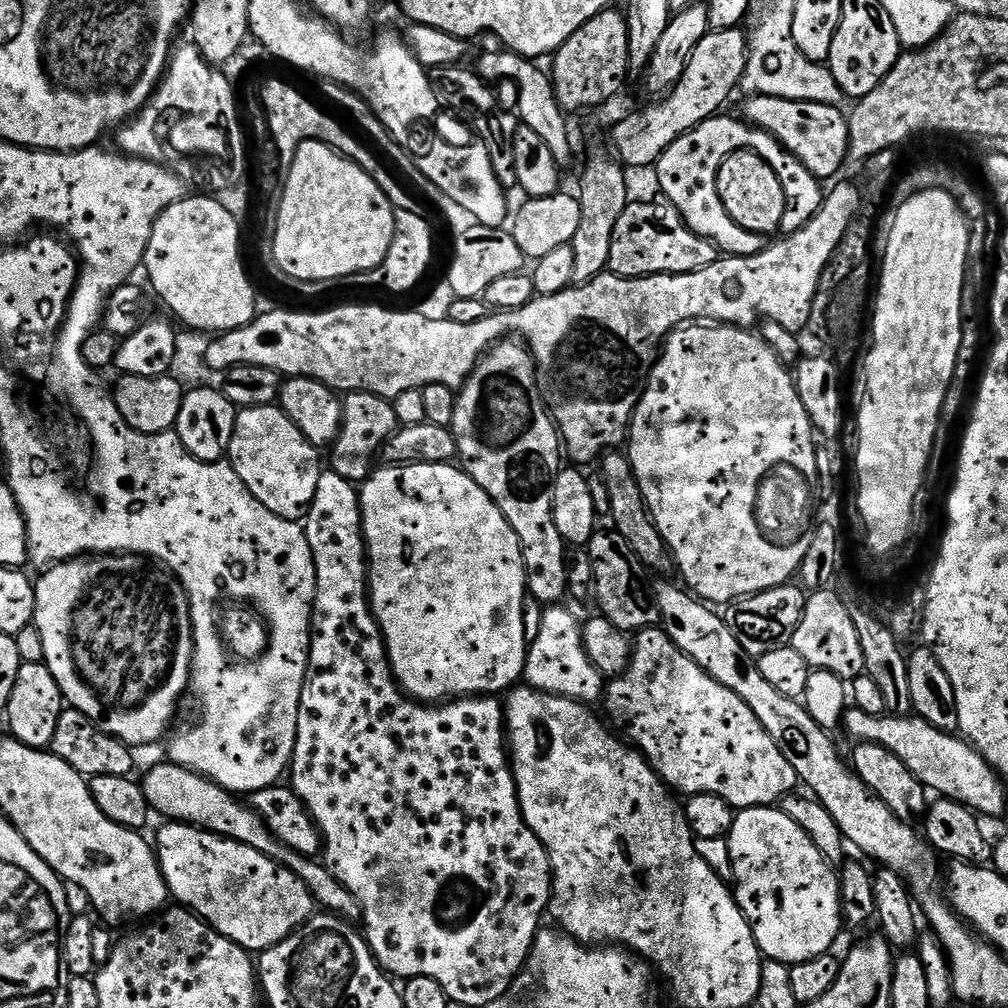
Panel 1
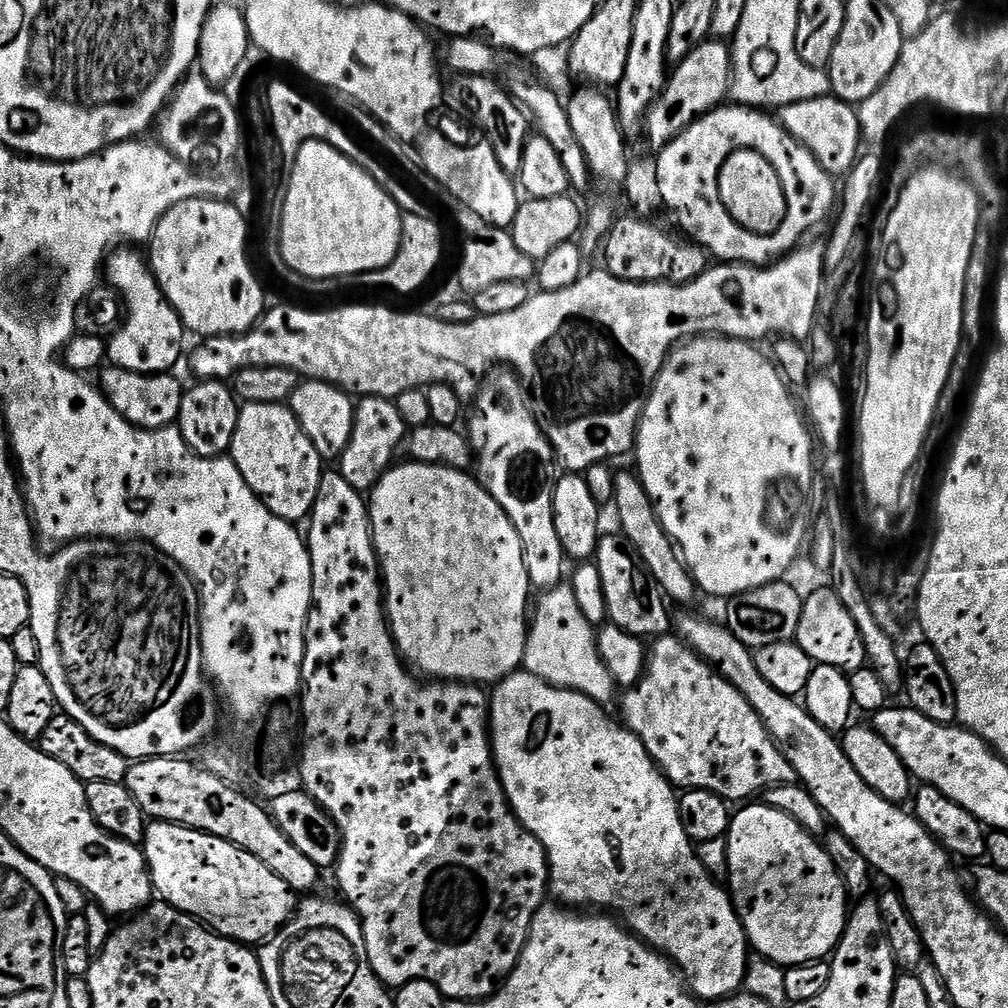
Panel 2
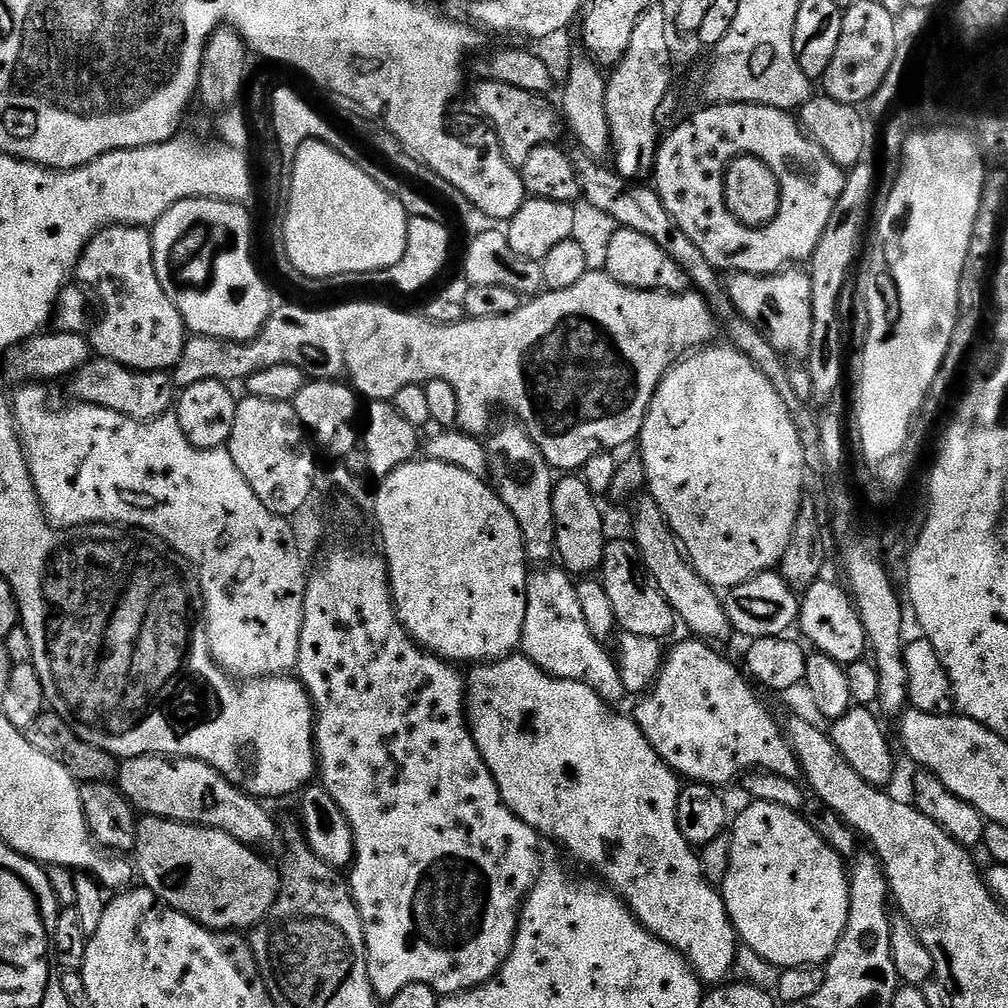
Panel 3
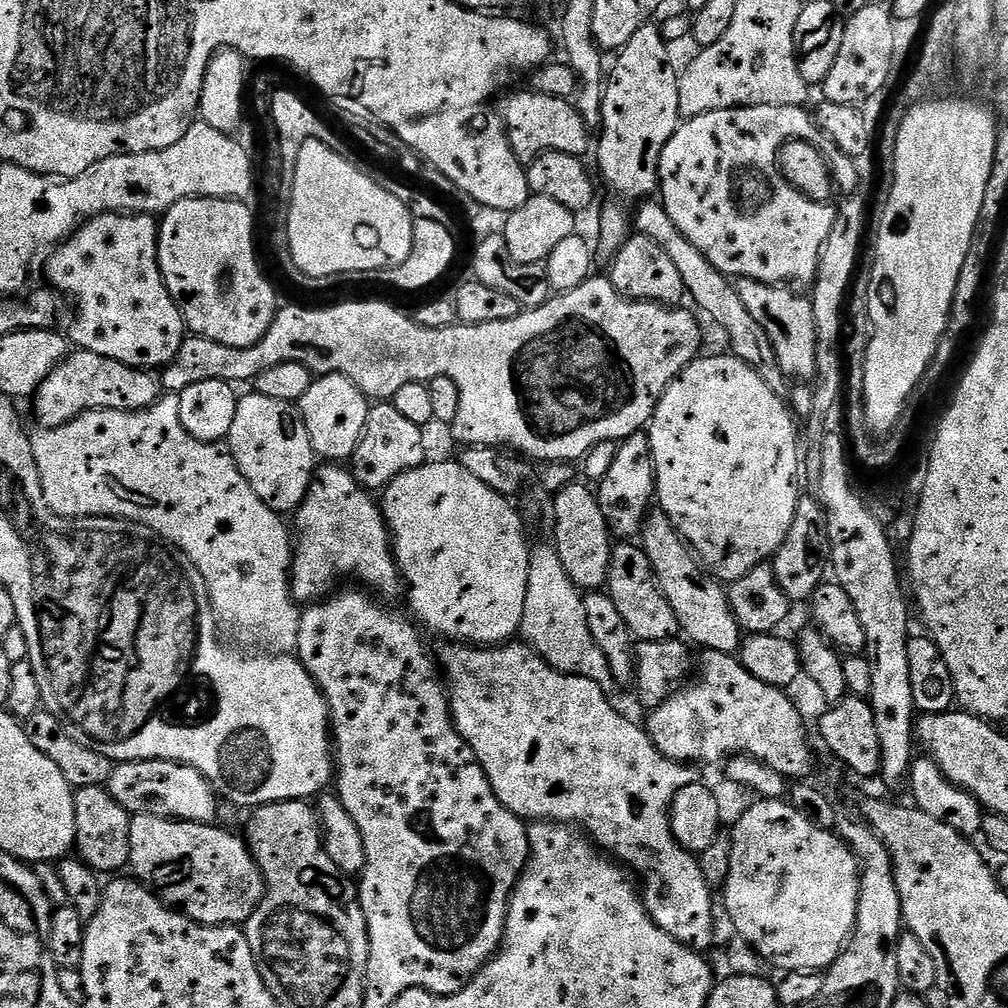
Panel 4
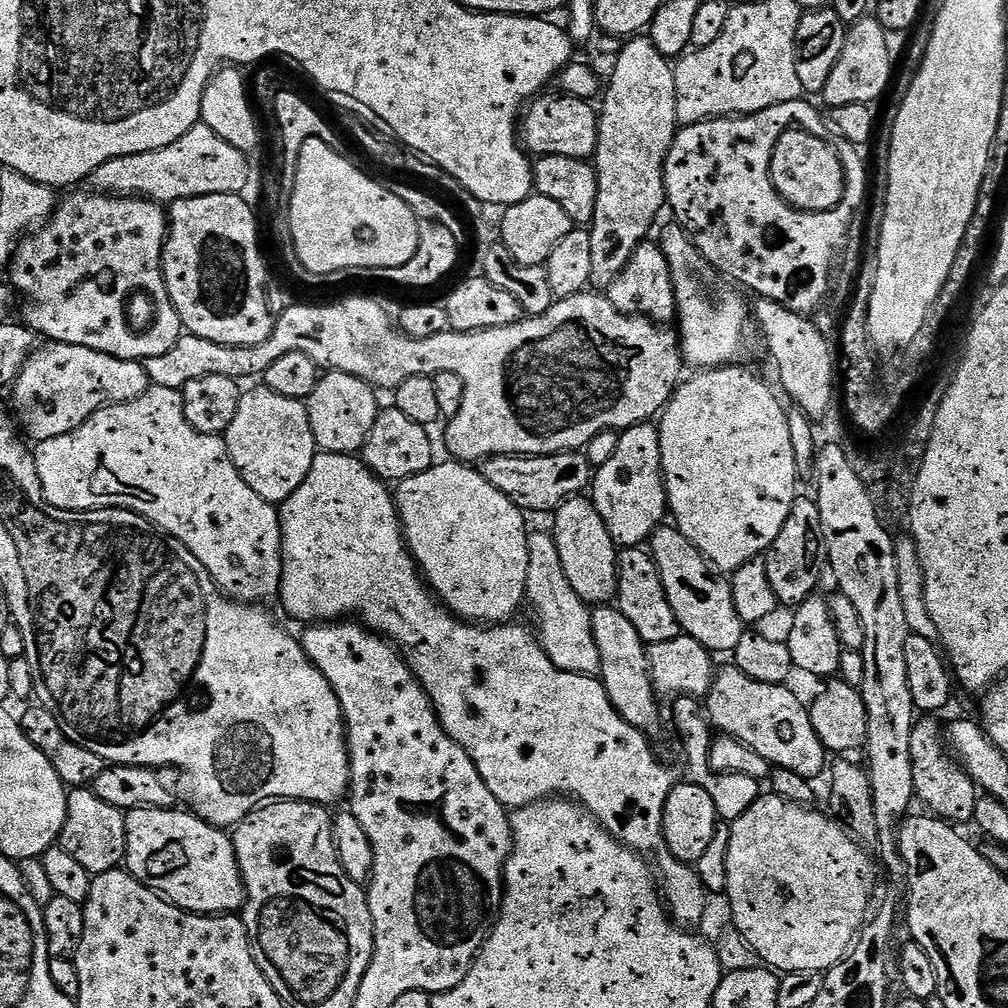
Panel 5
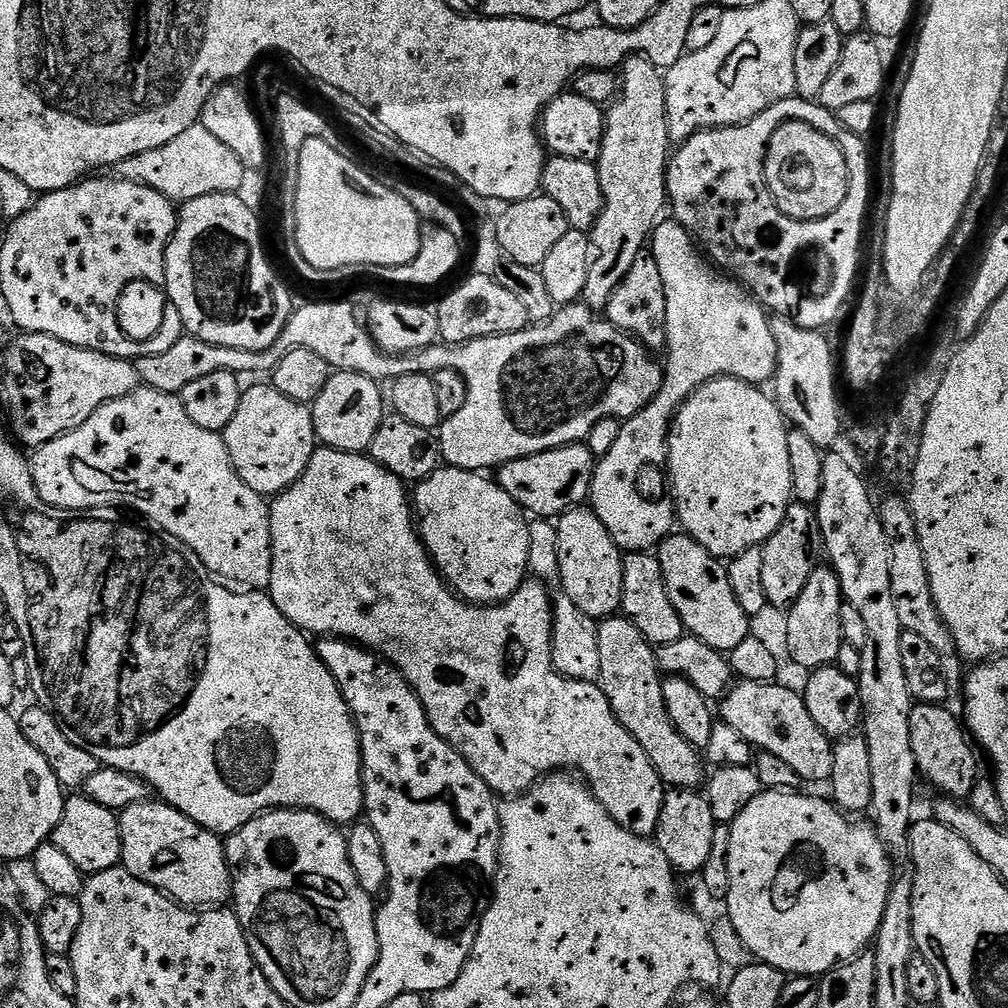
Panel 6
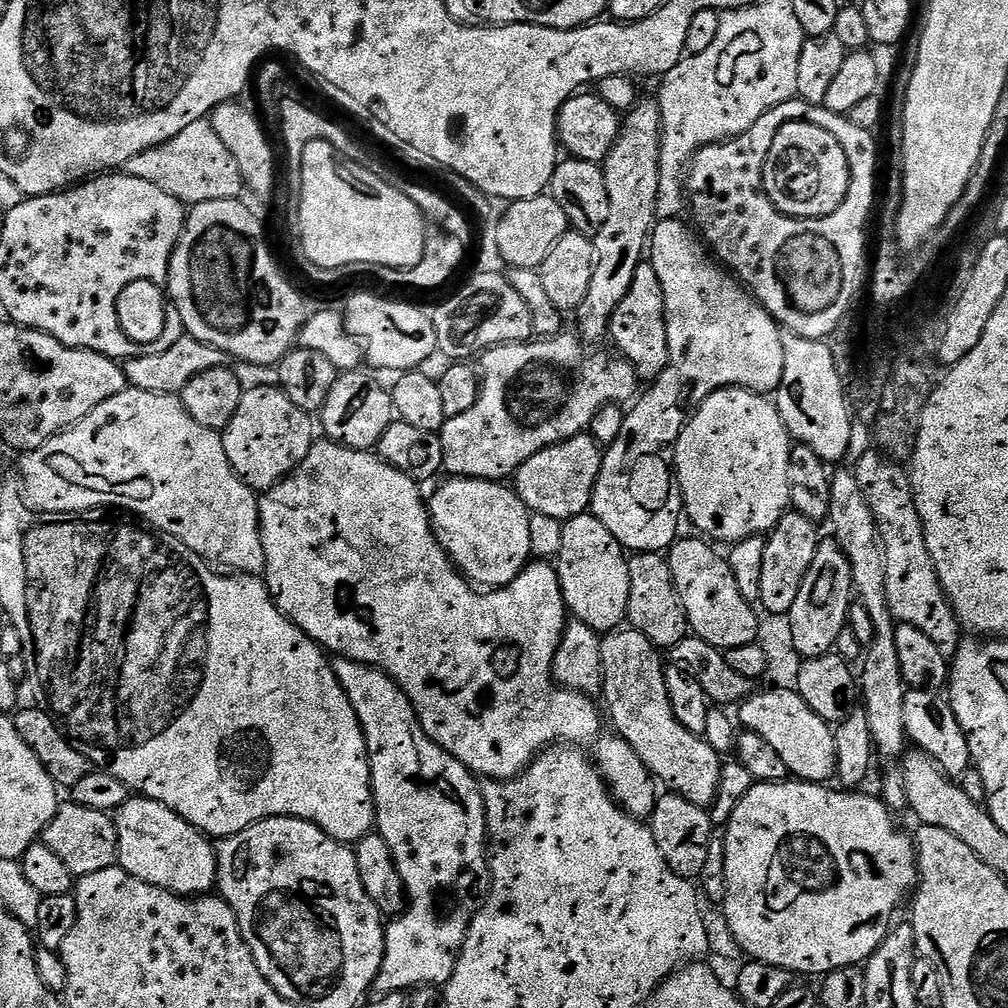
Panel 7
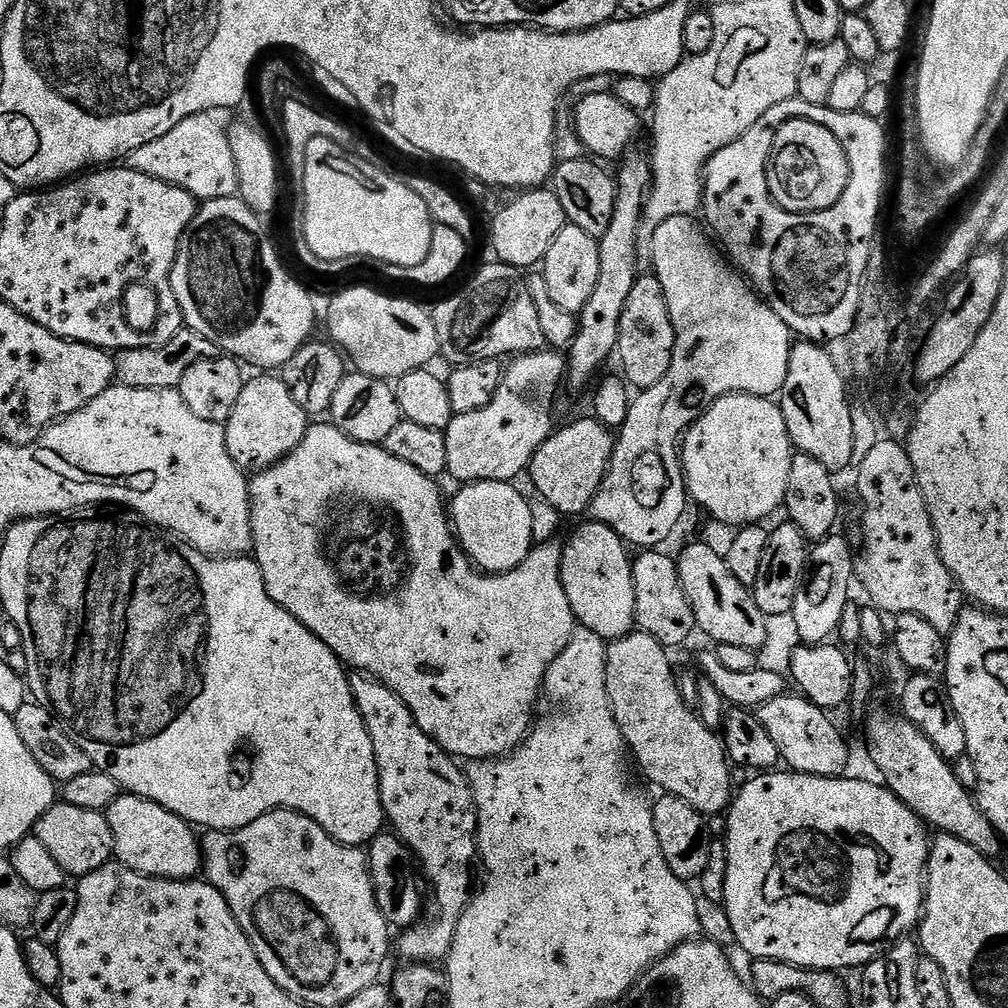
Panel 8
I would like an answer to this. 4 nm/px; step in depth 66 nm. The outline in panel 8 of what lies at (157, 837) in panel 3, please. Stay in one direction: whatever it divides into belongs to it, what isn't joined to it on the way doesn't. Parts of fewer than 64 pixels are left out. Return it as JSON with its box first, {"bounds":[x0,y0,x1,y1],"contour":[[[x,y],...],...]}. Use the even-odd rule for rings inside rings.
{"bounds":[108,794,202,880],"contour":[[[122,794],[108,807],[110,834],[114,834],[114,856],[143,876],[167,880],[191,880],[202,872],[202,844],[193,825],[187,824],[170,810],[141,796]]]}

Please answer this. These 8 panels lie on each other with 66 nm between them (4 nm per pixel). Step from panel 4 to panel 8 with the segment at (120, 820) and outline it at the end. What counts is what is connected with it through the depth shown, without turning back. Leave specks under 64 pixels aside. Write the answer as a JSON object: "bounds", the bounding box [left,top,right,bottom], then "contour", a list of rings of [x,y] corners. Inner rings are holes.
{"bounds":[34,802,114,878],"contour":[[[63,802],[53,804],[36,823],[34,834],[69,877],[79,878],[90,874],[109,863],[114,856],[114,834],[110,834],[107,815],[94,810],[82,810],[82,806],[70,806]]]}

